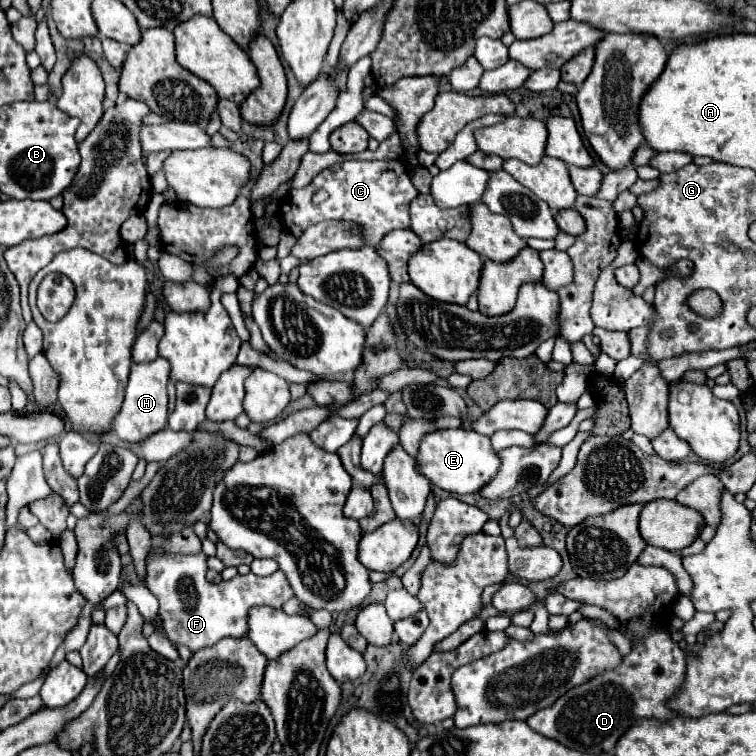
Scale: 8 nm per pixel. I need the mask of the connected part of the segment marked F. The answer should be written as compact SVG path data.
M204 553L154 555L148 557L146 561L148 567L146 585L150 593L156 599L160 599L160 619L164 631L174 645L184 645L192 653L204 647L212 647L224 637L248 637L248 613L252 607L266 605L272 609L282 609L282 605L294 597L294 591L280 569L268 577L248 573L236 575L230 581L208 583L207 558Z

